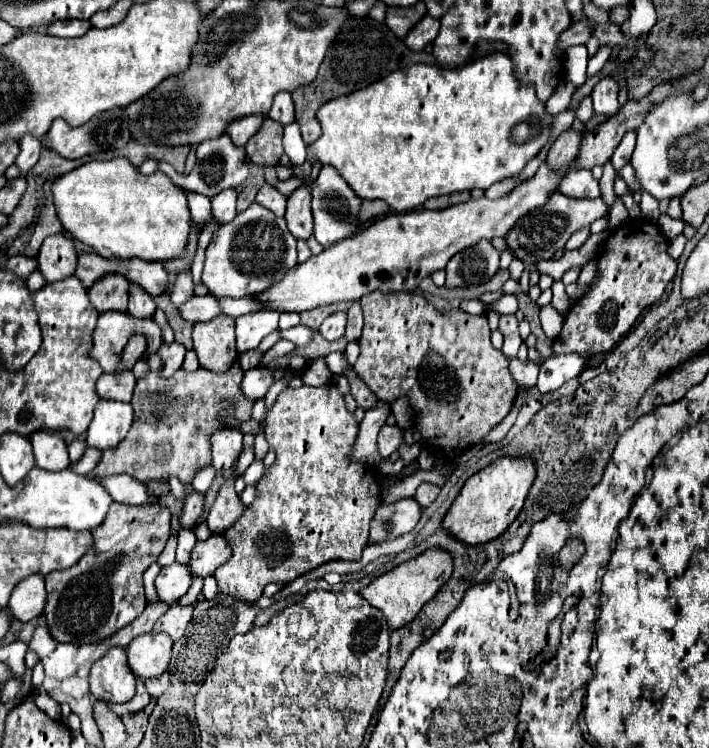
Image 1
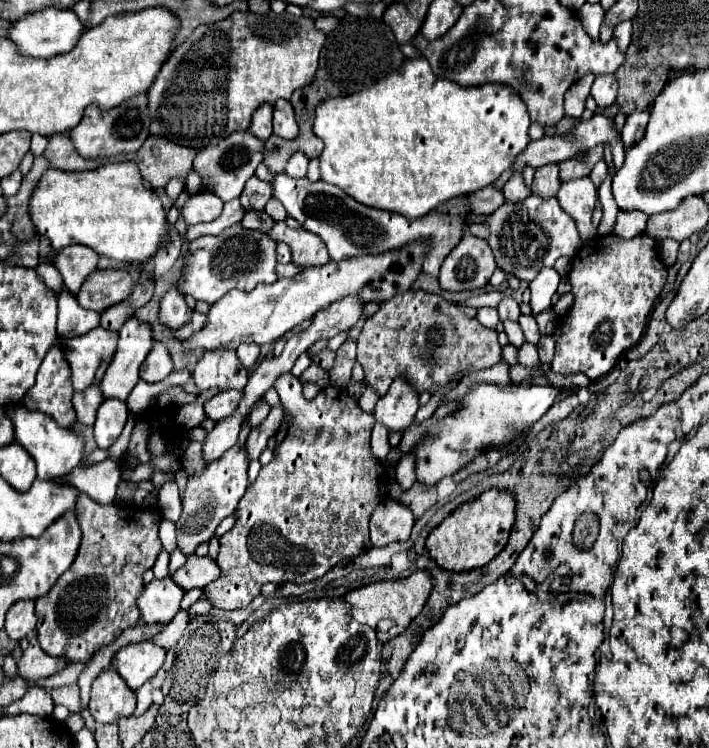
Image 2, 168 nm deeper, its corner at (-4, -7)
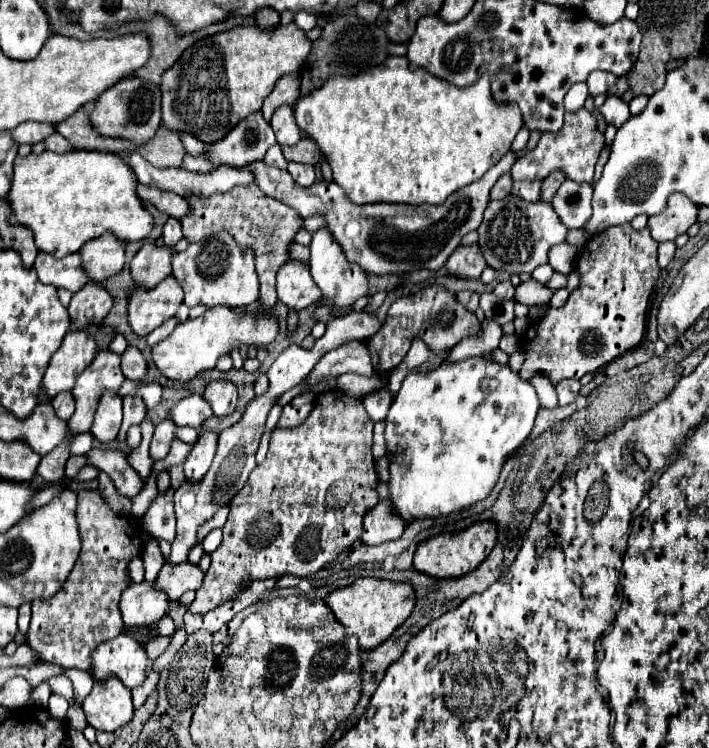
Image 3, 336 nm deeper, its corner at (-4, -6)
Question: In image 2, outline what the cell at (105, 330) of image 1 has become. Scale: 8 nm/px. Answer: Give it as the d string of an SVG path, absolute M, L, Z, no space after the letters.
M96 327L84 335L64 339L64 359L72 371L72 387L84 391L94 381L94 373L102 359L114 357L118 335Z

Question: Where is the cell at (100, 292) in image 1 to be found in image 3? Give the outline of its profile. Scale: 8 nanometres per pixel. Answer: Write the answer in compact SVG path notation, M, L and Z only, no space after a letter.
M144 244L130 264L132 280L136 286L154 288L166 276L170 276L170 248Z

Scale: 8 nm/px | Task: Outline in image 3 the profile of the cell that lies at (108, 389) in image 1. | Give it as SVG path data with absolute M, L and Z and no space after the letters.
M64 392L64 394L56 394L56 398L52 400L52 406L54 406L56 414L60 414L60 418L68 420L68 418L72 418L72 414L76 410L76 400L72 398L70 392Z

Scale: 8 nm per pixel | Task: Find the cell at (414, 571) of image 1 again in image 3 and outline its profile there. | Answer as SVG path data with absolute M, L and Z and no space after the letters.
M360 578L346 588L338 588L326 596L326 604L332 608L336 620L344 626L346 634L356 636L364 650L380 646L390 634L404 624L416 604L416 592L410 582L392 582L378 578Z

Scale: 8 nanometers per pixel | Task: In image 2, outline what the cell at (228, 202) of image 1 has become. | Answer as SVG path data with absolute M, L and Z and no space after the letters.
M200 193L200 195L190 197L180 209L180 213L188 225L208 223L208 221L214 221L222 213L222 205L224 203L216 195Z

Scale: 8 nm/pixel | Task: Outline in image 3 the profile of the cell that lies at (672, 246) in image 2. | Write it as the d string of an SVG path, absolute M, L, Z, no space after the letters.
M662 242L658 244L658 265L666 268L670 260L676 254L676 244L674 242Z

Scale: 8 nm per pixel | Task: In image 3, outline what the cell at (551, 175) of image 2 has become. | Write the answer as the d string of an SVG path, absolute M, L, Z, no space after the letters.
M532 180L532 182L516 182L512 188L514 194L518 194L520 198L524 198L526 202L536 202L540 200L540 192L542 192L542 180Z

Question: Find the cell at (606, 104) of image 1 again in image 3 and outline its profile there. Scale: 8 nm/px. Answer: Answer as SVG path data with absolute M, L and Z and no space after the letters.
M596 70L588 76L586 84L588 84L588 90L590 90L590 96L598 96L598 94L608 94L614 84L616 84L618 76L614 76L612 72L602 72L602 70Z

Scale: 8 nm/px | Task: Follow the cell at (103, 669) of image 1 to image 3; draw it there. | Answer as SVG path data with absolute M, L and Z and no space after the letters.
M116 676L94 682L94 688L84 698L82 708L88 724L102 732L116 732L132 720L134 712L132 694Z

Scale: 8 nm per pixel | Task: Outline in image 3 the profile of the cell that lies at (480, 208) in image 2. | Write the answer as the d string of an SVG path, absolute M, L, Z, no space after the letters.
M506 174L506 176L500 178L500 180L496 182L496 186L492 188L490 200L504 200L510 192L512 192L512 178L510 178L510 174Z

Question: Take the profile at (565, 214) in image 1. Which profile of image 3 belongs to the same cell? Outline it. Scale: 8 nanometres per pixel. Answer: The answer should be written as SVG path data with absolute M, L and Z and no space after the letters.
M516 194L500 202L488 202L484 220L478 226L478 246L490 268L508 274L532 274L540 264L548 264L548 252L552 246L566 242L568 228L556 218L554 208L548 202L526 202Z

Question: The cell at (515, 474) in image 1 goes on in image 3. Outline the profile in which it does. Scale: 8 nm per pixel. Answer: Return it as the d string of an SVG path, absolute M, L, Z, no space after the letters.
M492 520L474 522L472 526L468 526L464 530L456 530L452 534L444 532L440 536L420 542L420 546L416 548L416 554L414 554L414 568L428 576L434 576L434 578L464 576L464 574L472 572L480 562L484 562L484 558L488 558L488 554L496 546L496 540L498 540L498 528L496 528L496 522L492 522Z

